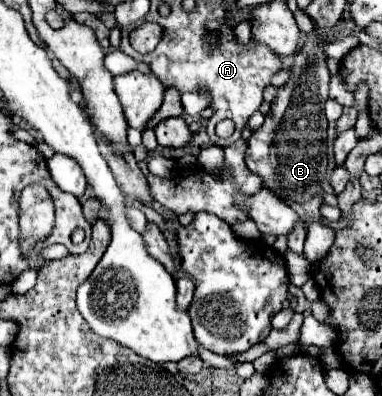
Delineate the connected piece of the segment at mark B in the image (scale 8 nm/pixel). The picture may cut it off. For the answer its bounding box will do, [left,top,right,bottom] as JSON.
[246,32,330,204]

